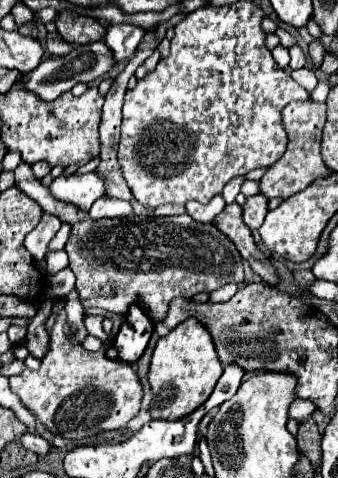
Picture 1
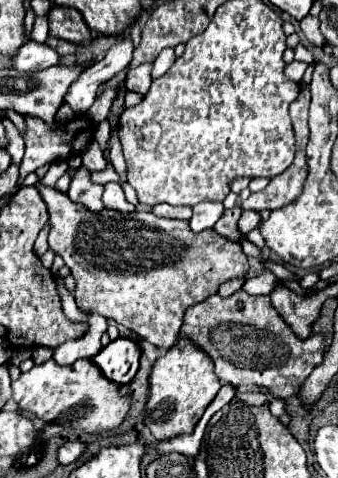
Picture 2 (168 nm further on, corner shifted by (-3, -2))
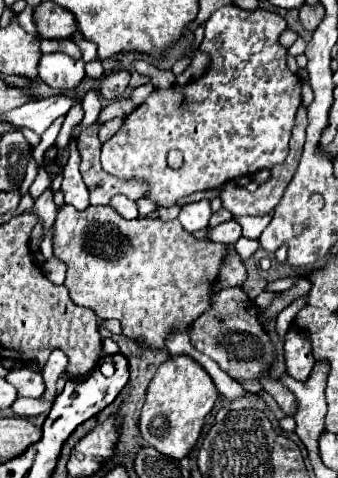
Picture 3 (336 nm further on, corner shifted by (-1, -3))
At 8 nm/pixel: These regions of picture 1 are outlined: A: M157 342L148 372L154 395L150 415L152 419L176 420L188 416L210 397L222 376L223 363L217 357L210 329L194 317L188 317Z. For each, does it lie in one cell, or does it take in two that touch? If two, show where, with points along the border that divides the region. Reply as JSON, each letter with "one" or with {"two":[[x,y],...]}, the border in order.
{"A":"one"}

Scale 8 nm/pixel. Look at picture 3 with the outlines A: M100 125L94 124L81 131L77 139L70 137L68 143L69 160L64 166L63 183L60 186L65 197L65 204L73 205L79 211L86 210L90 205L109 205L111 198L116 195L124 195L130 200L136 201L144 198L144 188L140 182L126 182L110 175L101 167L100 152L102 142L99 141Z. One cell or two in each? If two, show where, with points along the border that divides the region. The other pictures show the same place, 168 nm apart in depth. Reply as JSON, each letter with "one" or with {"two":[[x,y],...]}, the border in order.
{"A":{"two":[[77,139],[76,146],[80,156],[79,171],[88,188],[90,204]]}}

